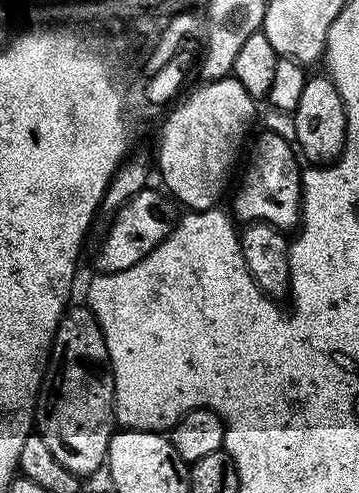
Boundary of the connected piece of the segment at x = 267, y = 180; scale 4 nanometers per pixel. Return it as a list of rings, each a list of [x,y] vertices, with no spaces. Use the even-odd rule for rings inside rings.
[[[263,132],[255,141],[253,140],[250,141],[249,151],[246,153],[247,169],[244,170],[243,177],[235,188],[235,197],[231,200],[230,211],[236,221],[264,220],[280,230],[294,229],[301,219],[303,203],[300,157],[292,141],[288,137],[287,141],[279,132]]]

